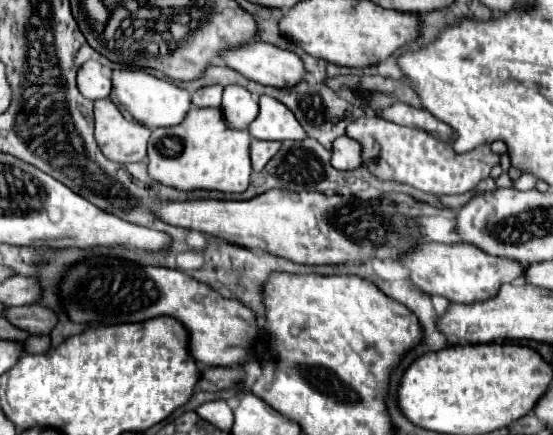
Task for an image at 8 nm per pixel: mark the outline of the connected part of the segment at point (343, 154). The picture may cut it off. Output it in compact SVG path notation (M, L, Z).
M341 136L333 142L333 158L331 158L331 166L335 166L337 170L355 170L359 168L363 162L361 158L361 144Z

